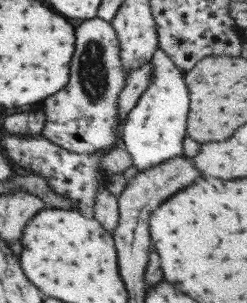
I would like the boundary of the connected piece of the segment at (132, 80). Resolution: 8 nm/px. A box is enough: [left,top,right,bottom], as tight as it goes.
[117,61,154,124]

